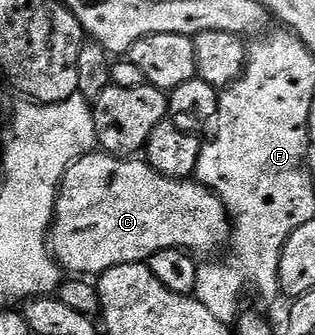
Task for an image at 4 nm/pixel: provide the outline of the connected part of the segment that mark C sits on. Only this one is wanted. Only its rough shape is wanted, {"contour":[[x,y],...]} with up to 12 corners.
{"contour":[[133,156],[67,168],[47,241],[99,276],[223,246],[225,205]]}

